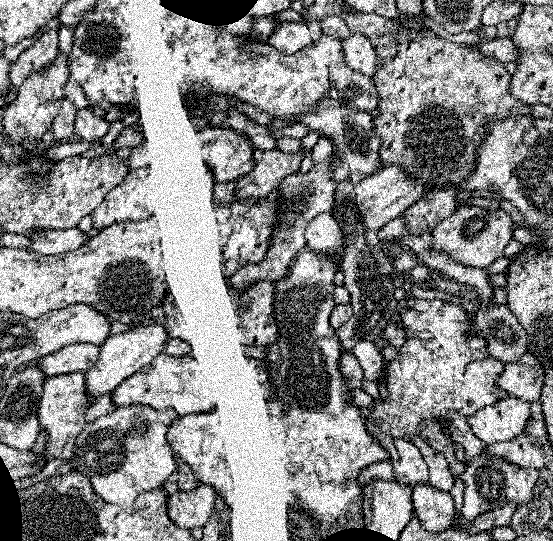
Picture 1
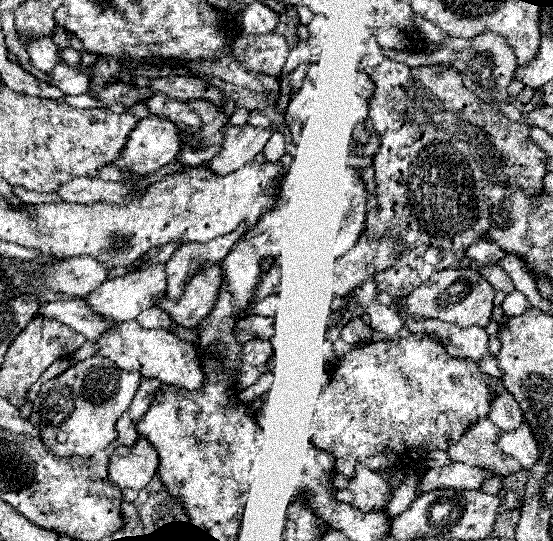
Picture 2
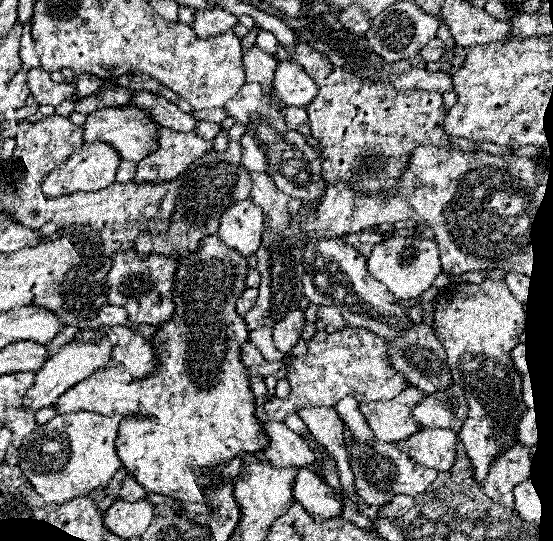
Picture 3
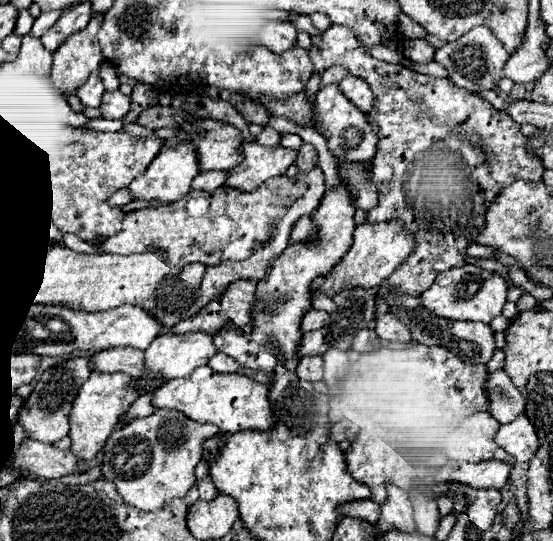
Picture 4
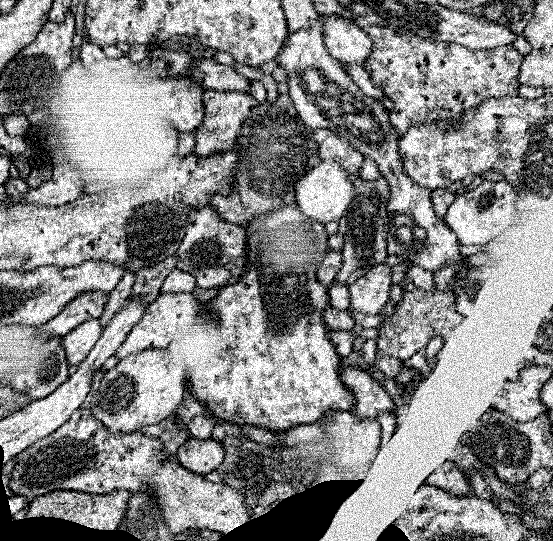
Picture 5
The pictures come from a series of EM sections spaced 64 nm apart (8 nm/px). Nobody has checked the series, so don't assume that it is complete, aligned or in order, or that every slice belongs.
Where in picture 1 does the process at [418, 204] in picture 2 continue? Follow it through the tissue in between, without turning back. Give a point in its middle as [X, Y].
[434, 99]

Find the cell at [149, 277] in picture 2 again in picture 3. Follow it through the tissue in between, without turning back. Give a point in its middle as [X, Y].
[75, 362]

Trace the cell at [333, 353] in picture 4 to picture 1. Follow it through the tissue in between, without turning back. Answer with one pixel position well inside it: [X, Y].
[369, 356]

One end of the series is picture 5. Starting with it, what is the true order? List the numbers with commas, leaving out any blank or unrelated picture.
5, 3, 1, 4, 2

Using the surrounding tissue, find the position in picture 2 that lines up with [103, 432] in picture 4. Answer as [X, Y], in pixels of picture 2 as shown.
[32, 378]

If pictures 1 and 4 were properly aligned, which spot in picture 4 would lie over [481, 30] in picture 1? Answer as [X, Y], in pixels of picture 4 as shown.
[494, 85]

